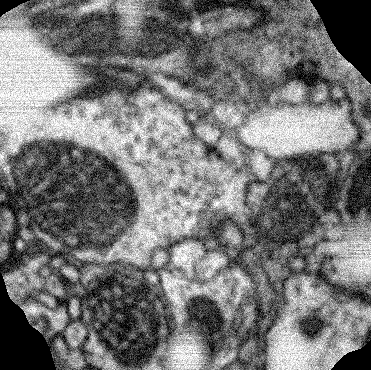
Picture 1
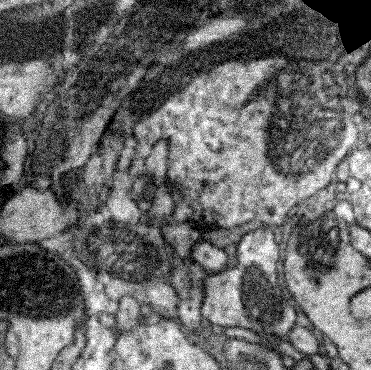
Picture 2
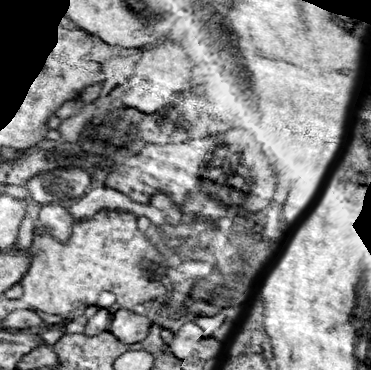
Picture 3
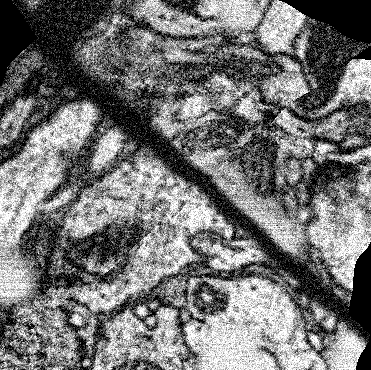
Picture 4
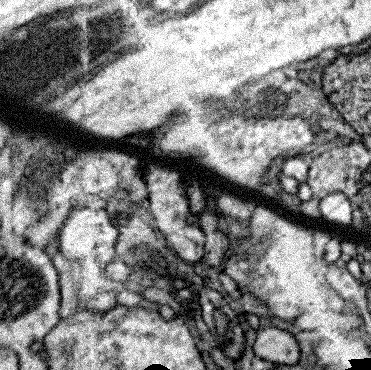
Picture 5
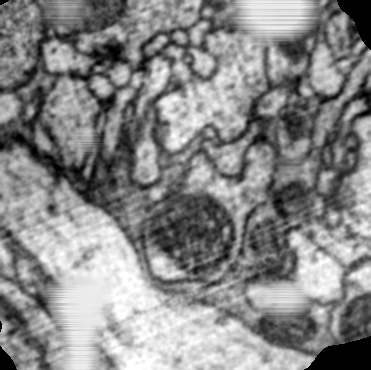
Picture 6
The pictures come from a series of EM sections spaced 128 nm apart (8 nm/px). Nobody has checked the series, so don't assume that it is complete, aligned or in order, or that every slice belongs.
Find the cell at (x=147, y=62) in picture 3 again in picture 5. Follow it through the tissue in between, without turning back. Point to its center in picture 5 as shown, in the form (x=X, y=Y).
(x=88, y=234)

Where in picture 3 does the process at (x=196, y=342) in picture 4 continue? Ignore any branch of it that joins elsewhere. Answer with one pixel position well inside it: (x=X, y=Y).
(x=127, y=327)

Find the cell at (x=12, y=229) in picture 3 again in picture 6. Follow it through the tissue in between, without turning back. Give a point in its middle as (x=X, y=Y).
(x=326, y=82)

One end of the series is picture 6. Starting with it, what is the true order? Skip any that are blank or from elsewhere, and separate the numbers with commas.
6, 3, 5, 4, 2, 1

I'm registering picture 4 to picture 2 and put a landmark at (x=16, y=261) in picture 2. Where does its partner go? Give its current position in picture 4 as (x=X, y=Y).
(x=315, y=30)

